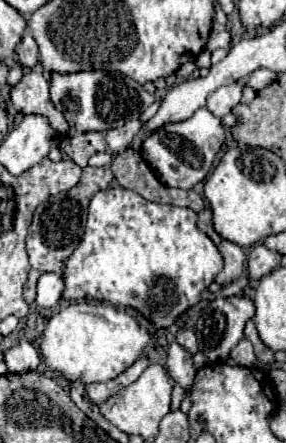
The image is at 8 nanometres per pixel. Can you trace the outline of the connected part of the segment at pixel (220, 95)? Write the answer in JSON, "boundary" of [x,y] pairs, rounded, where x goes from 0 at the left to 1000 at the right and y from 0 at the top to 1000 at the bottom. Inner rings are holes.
{"boundary":[[[815,185],[801,194],[773,194],[752,208],[738,208],[717,239],[731,244],[731,253],[745,262],[780,266],[787,257],[801,257],[815,248],[822,235],[836,235],[836,226],[843,226],[843,194],[829,185]]]}

